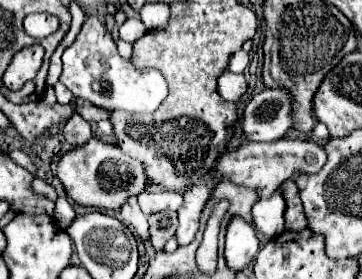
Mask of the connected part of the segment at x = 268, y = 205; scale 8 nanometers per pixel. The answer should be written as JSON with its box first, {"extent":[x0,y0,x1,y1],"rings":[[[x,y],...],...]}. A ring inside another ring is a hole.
{"extent":[252,187,286,239],"rings":[[[278,187],[274,191],[274,195],[270,195],[268,199],[260,199],[254,205],[254,209],[252,209],[254,227],[260,229],[264,235],[268,235],[272,239],[276,233],[286,231],[286,227],[284,227],[284,211],[286,211],[286,201],[284,201],[282,189]]]}

